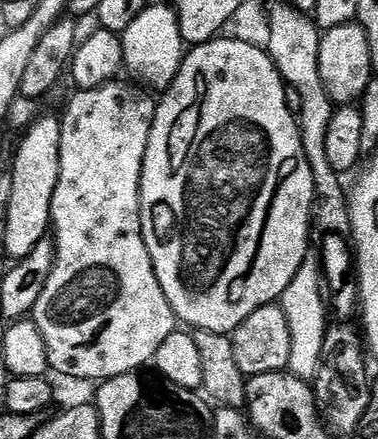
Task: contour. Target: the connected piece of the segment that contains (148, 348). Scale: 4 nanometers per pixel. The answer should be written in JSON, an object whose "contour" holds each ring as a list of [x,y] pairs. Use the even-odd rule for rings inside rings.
{"contour":[[[111,81],[105,87],[75,90],[66,112],[60,115],[62,132],[60,133],[60,177],[56,181],[56,193],[50,206],[50,222],[52,238],[56,248],[54,268],[44,285],[44,293],[40,293],[40,301],[36,301],[32,312],[32,321],[40,329],[40,337],[44,337],[44,345],[48,349],[49,370],[59,371],[70,379],[98,379],[105,381],[139,369],[153,360],[156,349],[164,345],[164,337],[168,337],[176,329],[176,316],[172,305],[168,305],[168,297],[164,297],[164,289],[160,289],[160,281],[156,277],[156,269],[152,265],[152,257],[148,253],[148,245],[144,245],[142,236],[142,162],[148,145],[148,137],[154,120],[155,100],[145,90],[137,86],[125,87],[122,81]]]}

